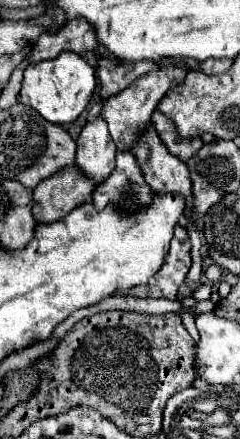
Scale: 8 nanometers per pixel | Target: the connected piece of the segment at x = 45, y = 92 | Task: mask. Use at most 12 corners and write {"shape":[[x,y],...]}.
{"shape":[[75,52],[25,68],[19,100],[51,124],[87,108],[95,68]]}

